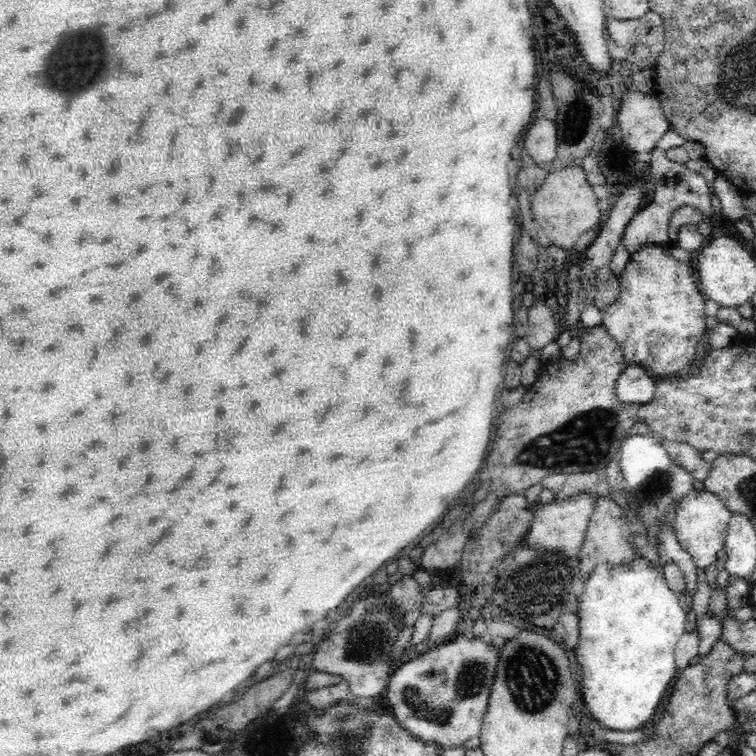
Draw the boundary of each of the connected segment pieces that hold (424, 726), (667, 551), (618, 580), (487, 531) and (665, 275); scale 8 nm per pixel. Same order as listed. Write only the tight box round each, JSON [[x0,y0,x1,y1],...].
[[386,634,498,748],[660,518,698,596],[574,558,686,730],[458,494,532,588],[602,244,708,378]]

